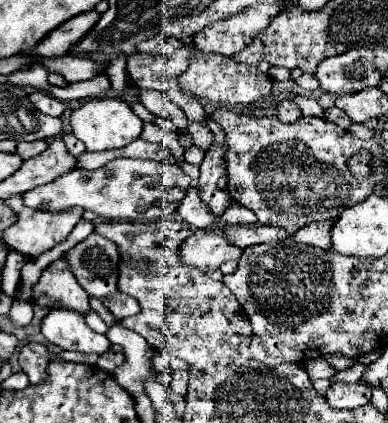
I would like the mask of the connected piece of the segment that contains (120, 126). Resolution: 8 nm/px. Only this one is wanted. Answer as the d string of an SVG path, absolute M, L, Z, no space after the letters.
M121 99L87 101L85 105L81 105L71 113L71 125L73 125L73 135L85 145L87 151L107 151L107 149L125 147L135 137L139 137L143 129L143 121Z

